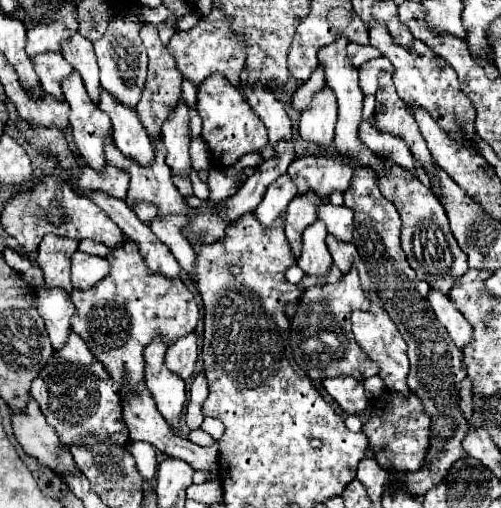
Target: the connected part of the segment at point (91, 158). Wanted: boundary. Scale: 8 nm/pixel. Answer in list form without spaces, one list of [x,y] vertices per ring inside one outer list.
[[[74,70],[72,76],[64,78],[62,80],[62,92],[64,92],[64,98],[66,102],[70,104],[70,128],[72,128],[72,134],[74,134],[74,142],[78,146],[78,152],[82,156],[82,160],[94,168],[94,170],[100,170],[104,168],[106,160],[104,160],[104,144],[111,142],[112,126],[110,126],[110,120],[108,116],[98,108],[98,104],[94,104],[84,88],[84,82],[80,78],[80,74]]]

